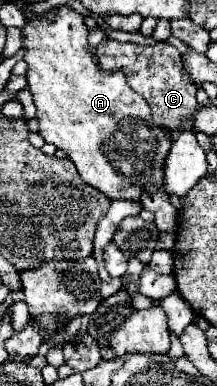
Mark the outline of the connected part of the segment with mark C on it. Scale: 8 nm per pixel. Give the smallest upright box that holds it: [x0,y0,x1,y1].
[95,39,197,135]

